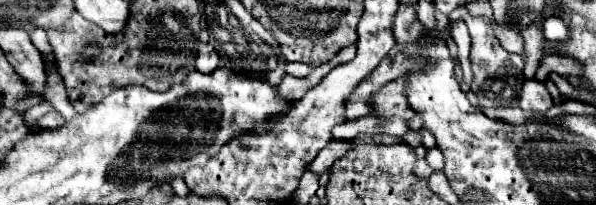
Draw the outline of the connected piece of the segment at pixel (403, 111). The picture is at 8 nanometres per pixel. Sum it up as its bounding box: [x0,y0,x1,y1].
[372,80,416,120]

